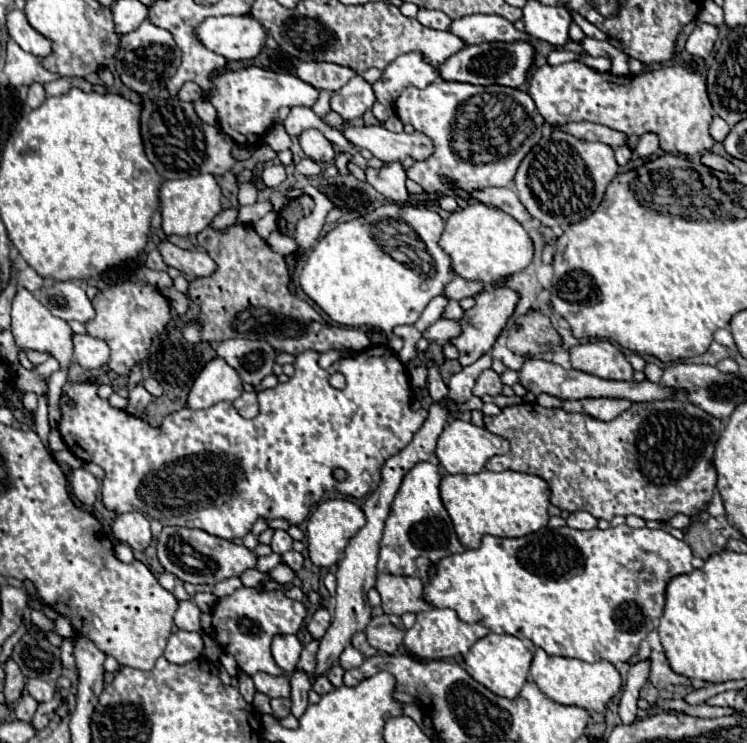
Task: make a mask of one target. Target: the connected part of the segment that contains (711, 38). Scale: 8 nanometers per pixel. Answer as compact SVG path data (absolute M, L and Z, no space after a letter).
M697 24L685 42L685 50L695 58L708 58L719 38L719 28L713 24Z

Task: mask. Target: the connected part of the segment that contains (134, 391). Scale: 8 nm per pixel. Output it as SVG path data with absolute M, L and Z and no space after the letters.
M139 382L135 388L131 388L129 390L129 404L131 406L135 406L135 408L139 408L139 412L143 414L143 410L145 410L145 406L149 404L153 400L153 396L143 388L143 384Z

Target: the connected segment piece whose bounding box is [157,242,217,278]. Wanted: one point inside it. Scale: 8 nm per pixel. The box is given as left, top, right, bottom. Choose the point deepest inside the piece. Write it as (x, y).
(196, 263)

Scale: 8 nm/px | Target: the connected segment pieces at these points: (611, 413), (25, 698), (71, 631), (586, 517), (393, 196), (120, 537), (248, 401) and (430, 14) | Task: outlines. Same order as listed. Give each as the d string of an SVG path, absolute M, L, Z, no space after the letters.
M585 398L585 400L567 400L567 402L563 402L565 412L589 414L595 420L601 420L601 422L615 420L629 406L631 406L631 402L621 400L621 398Z
M23 694L21 700L15 702L15 706L13 706L15 718L17 718L17 720L23 720L23 722L31 722L31 718L33 718L33 714L35 714L35 710L37 710L37 704L39 704L39 702L33 700L33 696Z
M57 616L55 618L55 630L65 638L65 636L69 636L69 638L73 638L75 636L75 628L73 628L73 624L65 618L65 616Z
M573 512L567 518L567 526L575 528L575 530L593 530L593 528L597 528L597 518L591 516L589 512Z
M387 162L381 168L367 168L365 170L367 182L381 192L387 200L407 204L409 202L409 192L405 188L405 170L401 162Z
M141 512L119 514L115 524L111 526L111 538L113 542L127 542L133 550L143 552L153 540L149 518Z
M243 392L235 402L233 402L235 410L243 416L243 418L255 418L259 414L259 402L257 402L257 394L255 392Z
M421 8L417 12L417 20L427 26L427 28L433 28L433 30L447 30L449 24L451 24L451 18L439 10L425 10Z

